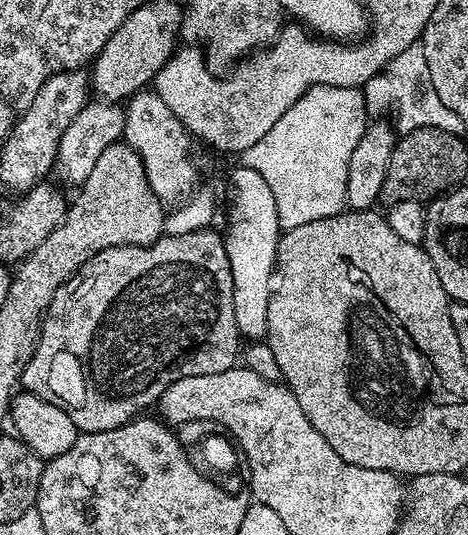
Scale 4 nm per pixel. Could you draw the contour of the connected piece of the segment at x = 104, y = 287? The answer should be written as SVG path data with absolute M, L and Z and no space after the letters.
M206 229L186 235L165 235L156 239L154 243L148 243L146 247L108 247L95 253L91 261L84 263L67 282L59 285L49 310L45 312L45 317L41 321L41 336L37 338L37 351L21 374L20 386L38 395L43 401L52 401L55 405L59 405L59 409L63 409L67 417L71 417L78 432L99 433L122 427L125 423L132 423L144 412L141 411L144 407L149 407L152 403L154 406L159 396L177 379L192 375L223 373L235 366L242 350L243 340L238 335L235 325L231 261L227 261L227 249L222 232L213 230Z

